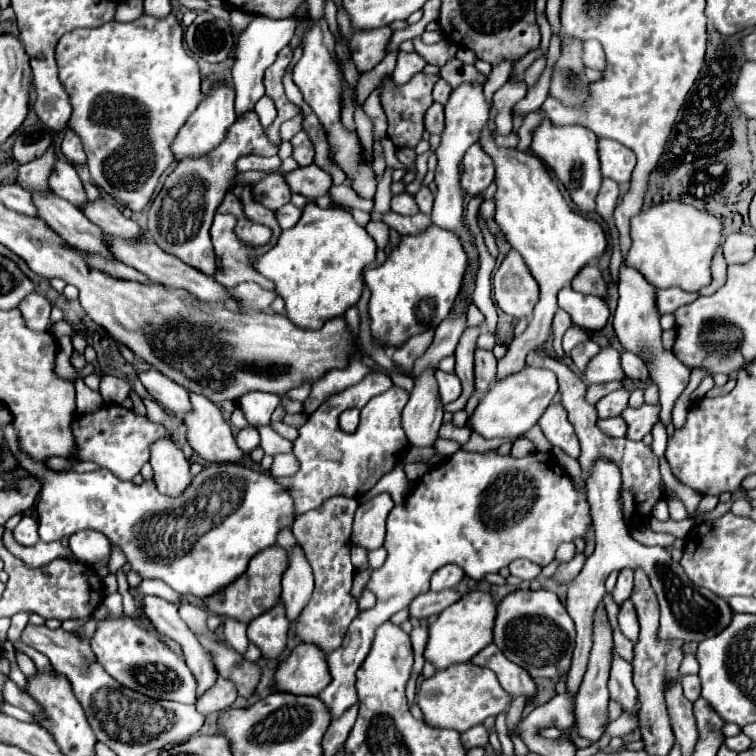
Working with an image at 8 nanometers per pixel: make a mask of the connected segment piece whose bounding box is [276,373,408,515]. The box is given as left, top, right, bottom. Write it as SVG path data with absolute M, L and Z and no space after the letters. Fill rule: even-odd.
M372 373L364 377L360 383L344 389L338 395L332 395L327 401L322 403L310 417L308 421L298 429L298 439L294 441L294 455L300 461L300 471L294 477L278 477L276 481L294 497L294 513L302 515L306 511L312 511L322 505L324 499L330 499L334 495L344 495L344 497L360 497L368 489L376 485L376 481L388 473L400 459L400 453L404 453L408 441L406 433L400 425L400 413L408 401L408 393L400 387L392 387L392 381L384 373ZM357 408L360 410L360 423L354 433L344 433L338 427L339 416L344 409Z

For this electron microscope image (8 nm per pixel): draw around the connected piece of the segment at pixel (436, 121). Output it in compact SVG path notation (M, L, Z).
M434 103L424 117L424 125L430 133L442 133L442 123L444 123L444 107L442 103Z

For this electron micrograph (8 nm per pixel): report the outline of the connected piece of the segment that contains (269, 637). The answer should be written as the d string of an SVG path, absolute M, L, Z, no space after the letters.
M278 599L272 609L248 623L248 639L260 647L264 657L278 657L286 647L288 627L290 621L286 617L286 609L282 599Z

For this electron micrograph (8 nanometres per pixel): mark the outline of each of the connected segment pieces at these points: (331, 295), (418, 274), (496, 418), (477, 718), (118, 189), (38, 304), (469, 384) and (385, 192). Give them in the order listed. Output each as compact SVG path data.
M308 203L304 207L304 213L300 221L292 227L282 231L278 243L260 257L254 267L268 279L274 281L276 291L286 303L286 315L292 323L296 323L302 329L320 329L330 317L344 315L346 309L354 307L362 295L364 283L362 283L362 269L376 259L376 243L366 233L364 227L360 227L354 217L348 211L340 209L320 209L316 203Z
M430 225L418 235L400 237L386 261L364 271L364 283L370 289L370 329L372 337L384 347L400 347L406 339L440 325L460 291L468 257L456 233Z
M524 367L520 373L514 373L502 381L496 381L492 389L480 399L470 419L472 429L486 439L520 437L538 423L538 419L548 409L556 391L558 391L558 383L552 371L542 367Z
M456 663L422 681L418 689L418 705L424 713L426 725L448 727L462 733L472 725L482 723L486 717L496 717L508 711L512 697L498 685L498 679L490 669L474 663Z
M170 13L166 17L142 15L130 23L110 21L96 29L74 29L66 33L56 47L58 77L72 105L70 129L74 129L84 143L90 175L96 187L132 211L142 211L150 201L158 177L174 159L172 143L180 127L204 99L198 65L186 53L182 39L182 25Z
M30 293L18 307L22 311L22 317L26 321L28 329L34 331L46 331L48 323L50 323L50 303L44 295L38 293Z
M480 327L474 329L466 329L466 333L462 333L462 341L458 343L458 349L454 353L456 357L456 375L462 381L462 395L454 401L444 405L444 411L456 413L462 411L466 407L466 401L474 395L474 349L476 349L476 337L480 335Z
M386 169L384 179L378 183L378 191L374 195L376 207L374 207L374 213L372 213L374 221L380 221L380 215L390 209L390 173L392 173L392 169Z

